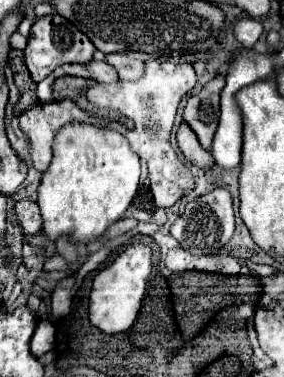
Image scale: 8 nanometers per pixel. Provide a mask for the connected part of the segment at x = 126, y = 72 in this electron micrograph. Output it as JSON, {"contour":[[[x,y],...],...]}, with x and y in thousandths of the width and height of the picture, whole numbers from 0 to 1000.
{"contour":[[[391,141],[377,146],[377,167],[391,167],[412,183],[426,215],[482,215],[511,194],[511,167],[489,156],[461,156],[447,146]]]}

